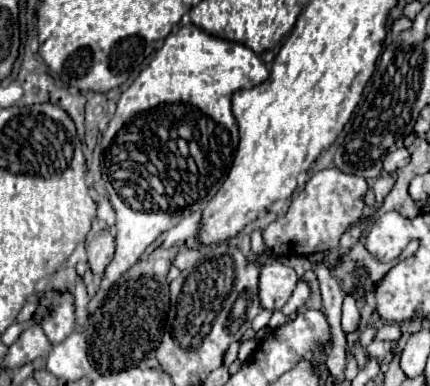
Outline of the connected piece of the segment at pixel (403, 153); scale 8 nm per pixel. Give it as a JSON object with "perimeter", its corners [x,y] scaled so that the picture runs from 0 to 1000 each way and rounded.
{"perimeter":[[[935,381],[935,386],[921,386],[916,396],[907,396],[898,412],[893,412],[893,443],[898,448],[916,448],[921,438],[949,427],[949,412],[953,412],[953,396]]]}

